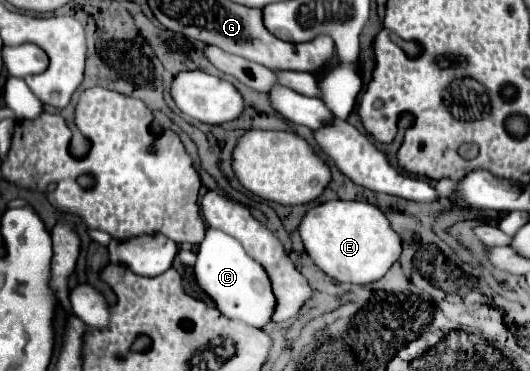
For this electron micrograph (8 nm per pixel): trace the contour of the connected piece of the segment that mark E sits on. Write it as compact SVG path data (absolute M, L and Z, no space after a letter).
M332 200L320 204L302 218L298 230L314 264L338 282L376 282L398 262L402 252L402 238L392 230L386 214L370 202Z

